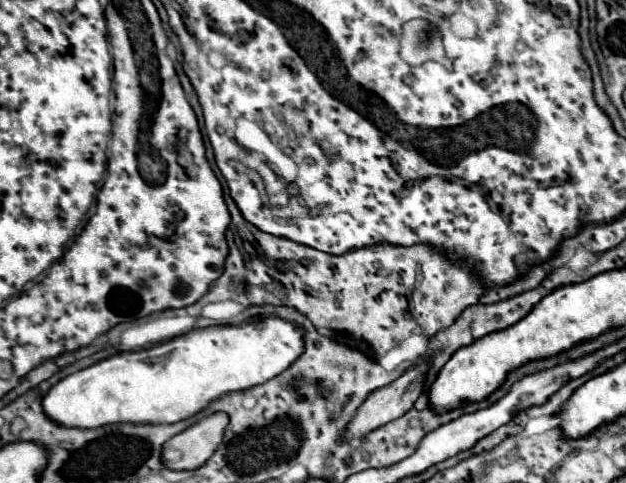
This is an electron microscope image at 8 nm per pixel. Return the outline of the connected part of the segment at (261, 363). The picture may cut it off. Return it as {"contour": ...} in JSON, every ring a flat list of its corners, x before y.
{"contour":[[253,316,249,322,239,326,215,324,207,328,195,328,163,344,135,352,119,352,89,368,69,374,47,392,43,398,43,410,51,420,69,428,99,428,117,422,173,424,197,414,227,392,245,390,275,378,285,368,289,368,303,354,303,350,303,330,297,324,277,316]]}

